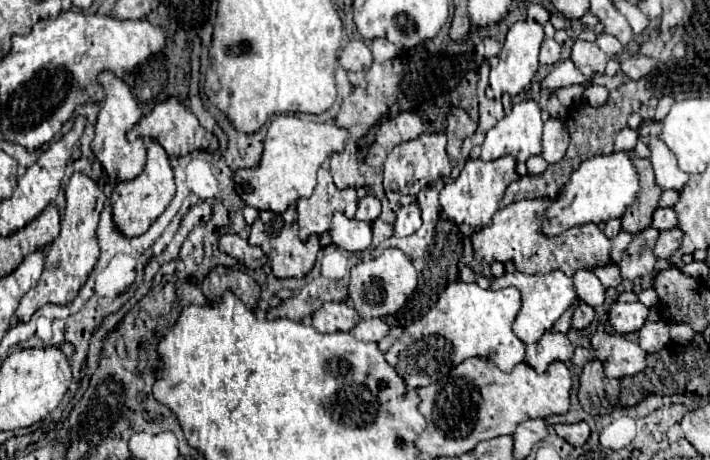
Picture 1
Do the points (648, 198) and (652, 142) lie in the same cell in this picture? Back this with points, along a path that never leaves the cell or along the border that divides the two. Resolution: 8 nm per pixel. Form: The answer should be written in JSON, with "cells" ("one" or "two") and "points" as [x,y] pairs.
{"cells":"two","points":[[649,158],[654,169],[655,183],[663,191]]}

